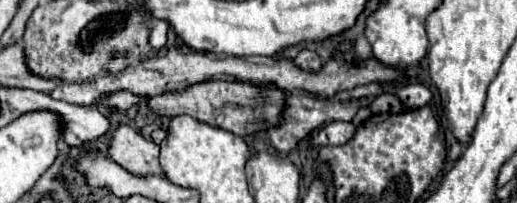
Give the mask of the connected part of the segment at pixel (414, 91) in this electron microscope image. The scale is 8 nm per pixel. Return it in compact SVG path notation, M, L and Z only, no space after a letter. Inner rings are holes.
M411 83L411 85L405 85L403 89L397 91L399 99L411 107L411 109L417 109L417 107L423 107L427 105L427 101L431 99L431 91L427 87L423 87L421 83Z

